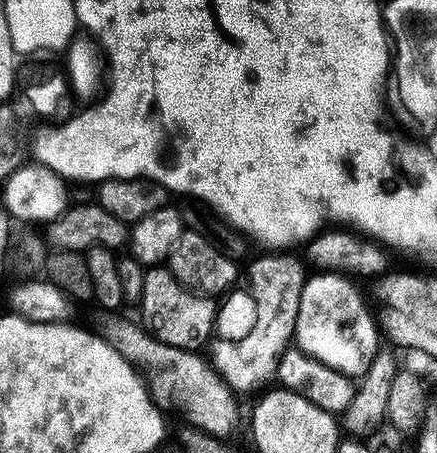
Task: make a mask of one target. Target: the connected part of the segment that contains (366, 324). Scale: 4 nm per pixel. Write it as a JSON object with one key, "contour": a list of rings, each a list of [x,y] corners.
{"contour":[[[312,273],[303,283],[301,300],[297,308],[297,320],[295,321],[295,337],[293,339],[294,345],[301,353],[307,354],[313,360],[347,375],[352,380],[358,379],[366,373],[376,354],[381,350],[381,345],[379,345],[381,335],[378,325],[372,313],[366,310],[354,284],[356,285],[350,277],[342,274]]]}

